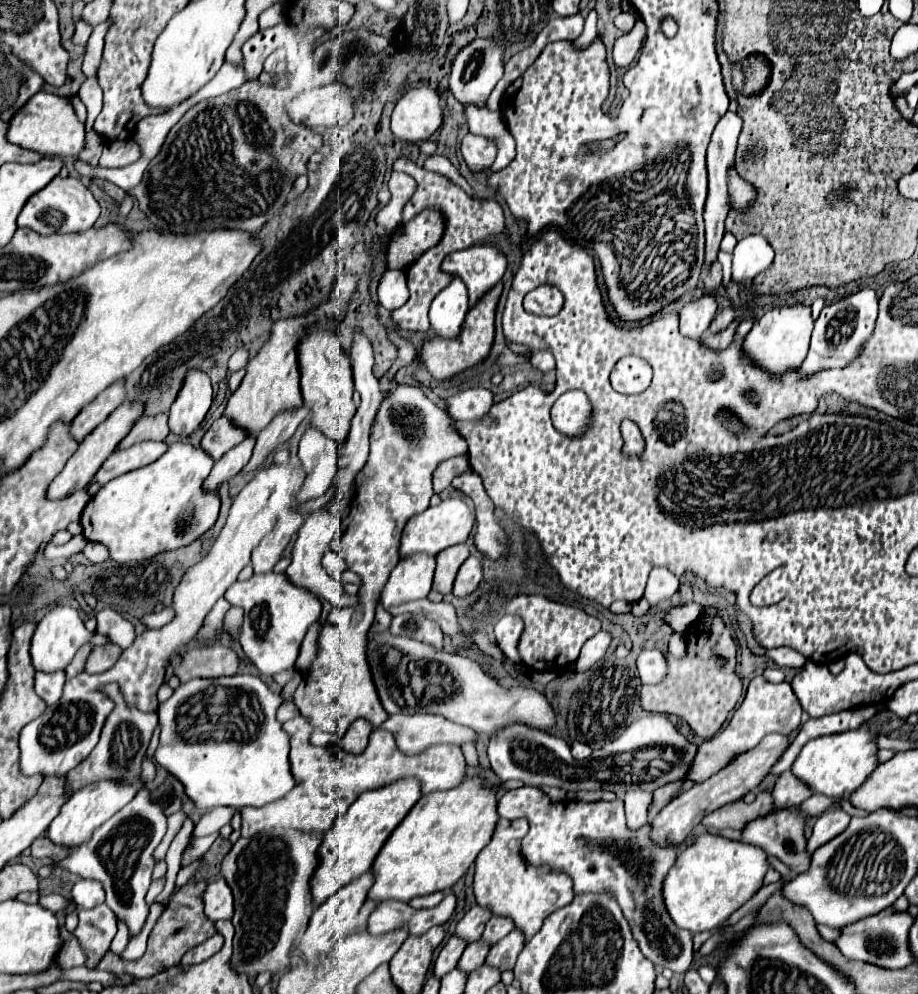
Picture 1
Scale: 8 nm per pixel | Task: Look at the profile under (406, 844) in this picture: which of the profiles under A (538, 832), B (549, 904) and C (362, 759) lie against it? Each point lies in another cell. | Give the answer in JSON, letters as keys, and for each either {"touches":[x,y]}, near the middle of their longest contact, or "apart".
{"A":{"touches":[497,809]},"B":{"touches":[489,841]},"C":{"touches":[446,790]}}

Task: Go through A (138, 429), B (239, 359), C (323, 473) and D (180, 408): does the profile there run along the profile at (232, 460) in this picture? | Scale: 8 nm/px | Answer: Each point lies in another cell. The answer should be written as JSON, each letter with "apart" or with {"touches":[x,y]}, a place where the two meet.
{"A":"apart","B":"apart","C":"apart","D":"apart"}

